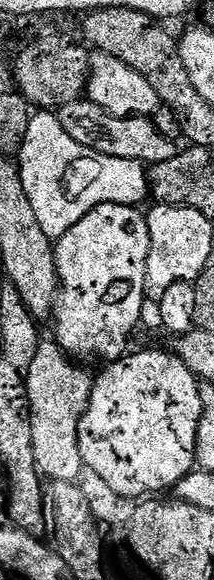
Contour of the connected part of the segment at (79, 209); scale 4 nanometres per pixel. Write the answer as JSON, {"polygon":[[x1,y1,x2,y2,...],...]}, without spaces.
{"polygon":[[36,112,31,115,25,142,22,144,18,155,18,165,22,188,26,188,26,196,30,196,30,205,34,208,34,216,38,216,38,225,42,227,42,232,46,232,46,236,53,240,66,236,66,232,70,232,70,228,74,228,74,224,78,224,78,220,82,220,91,210,98,208,102,204,122,204,123,206,139,207,141,205,140,201,144,197,147,199,150,194,148,189,148,170,143,162,136,162,134,159,116,159,114,156,100,155,88,147,83,147,82,144,78,144,77,141,70,138,69,133,59,122,57,115,52,112]]}

